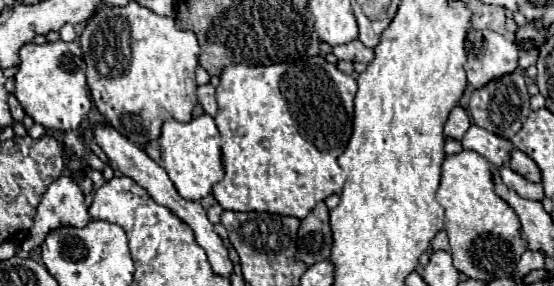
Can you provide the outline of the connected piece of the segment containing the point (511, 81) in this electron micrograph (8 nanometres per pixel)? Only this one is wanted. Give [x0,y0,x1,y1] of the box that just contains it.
[468,72,530,140]

